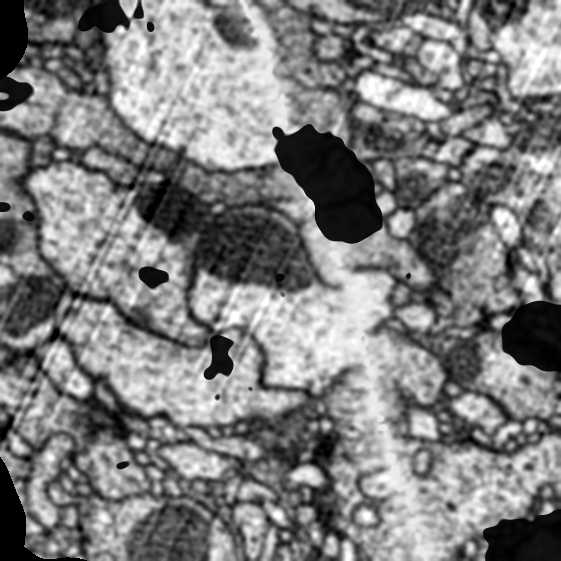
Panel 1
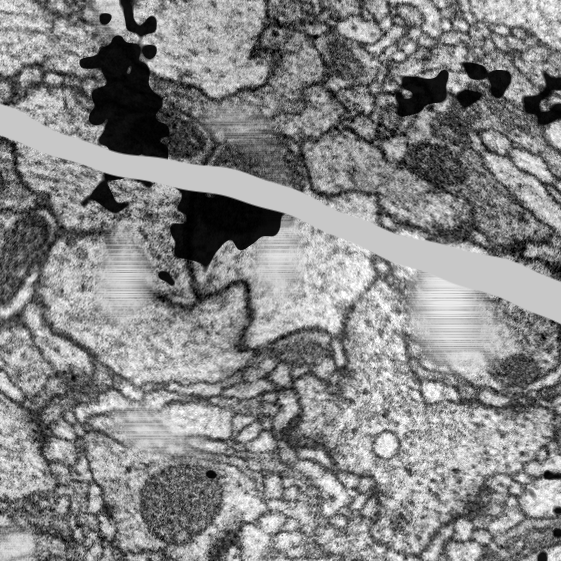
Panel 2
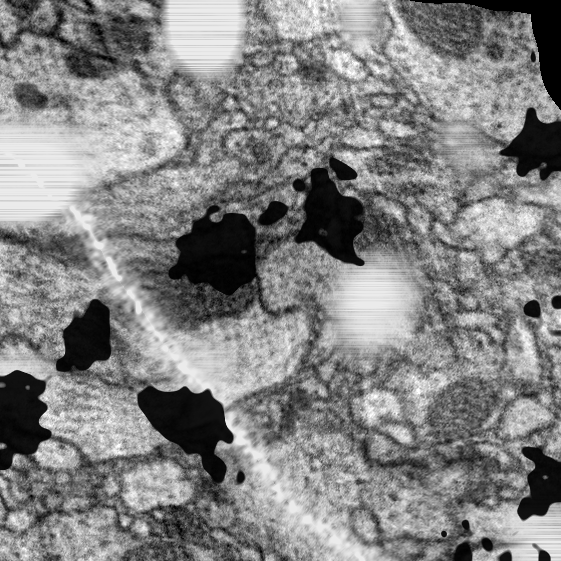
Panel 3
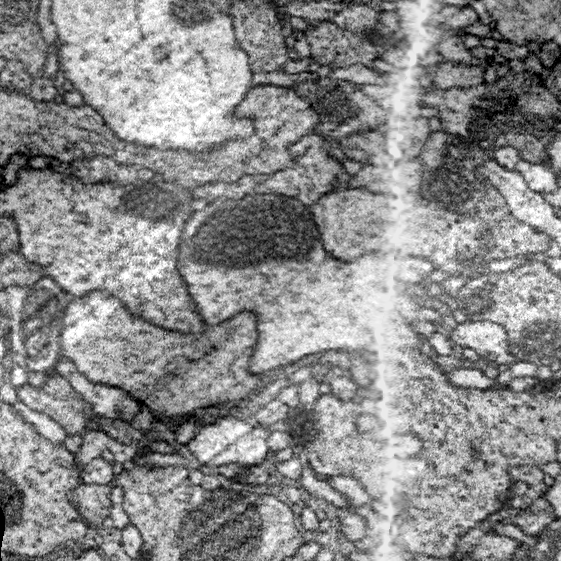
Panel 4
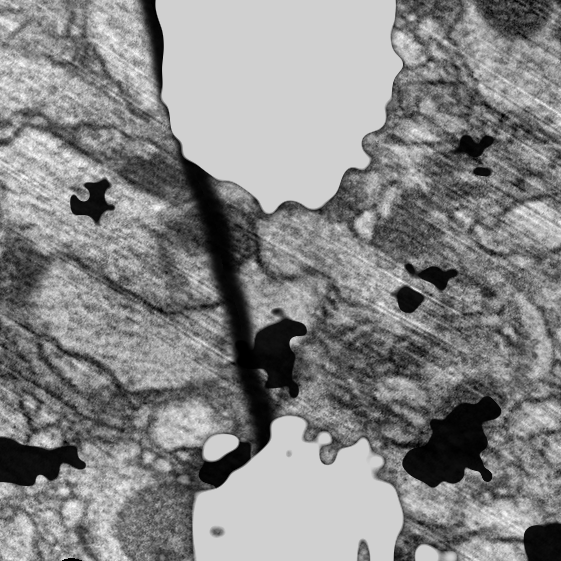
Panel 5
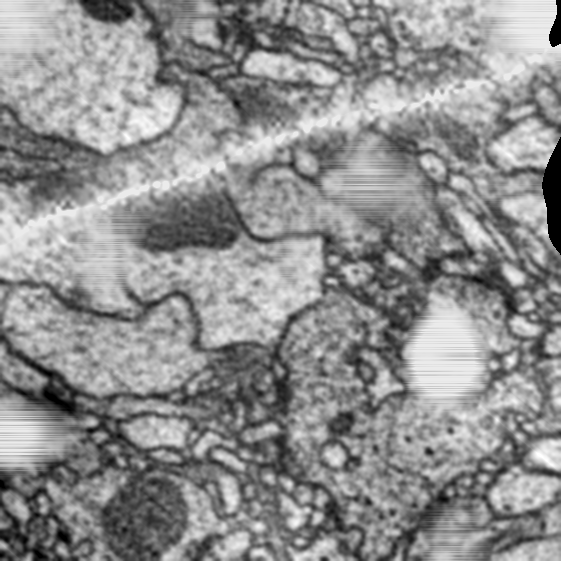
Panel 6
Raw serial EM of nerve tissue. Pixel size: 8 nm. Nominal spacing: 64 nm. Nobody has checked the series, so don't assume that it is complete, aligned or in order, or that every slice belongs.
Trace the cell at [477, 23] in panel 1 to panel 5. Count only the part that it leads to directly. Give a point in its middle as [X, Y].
[429, 29]

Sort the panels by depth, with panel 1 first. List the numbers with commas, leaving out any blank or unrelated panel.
1, 6, 2, 4, 5, 3

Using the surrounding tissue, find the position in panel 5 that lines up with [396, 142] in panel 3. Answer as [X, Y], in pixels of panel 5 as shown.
[448, 139]

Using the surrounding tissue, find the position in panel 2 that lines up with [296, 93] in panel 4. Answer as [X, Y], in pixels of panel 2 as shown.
[302, 43]

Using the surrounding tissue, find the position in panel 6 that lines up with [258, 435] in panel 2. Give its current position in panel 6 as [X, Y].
[213, 446]

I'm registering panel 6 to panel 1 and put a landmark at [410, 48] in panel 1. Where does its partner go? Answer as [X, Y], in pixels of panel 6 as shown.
[294, 15]

